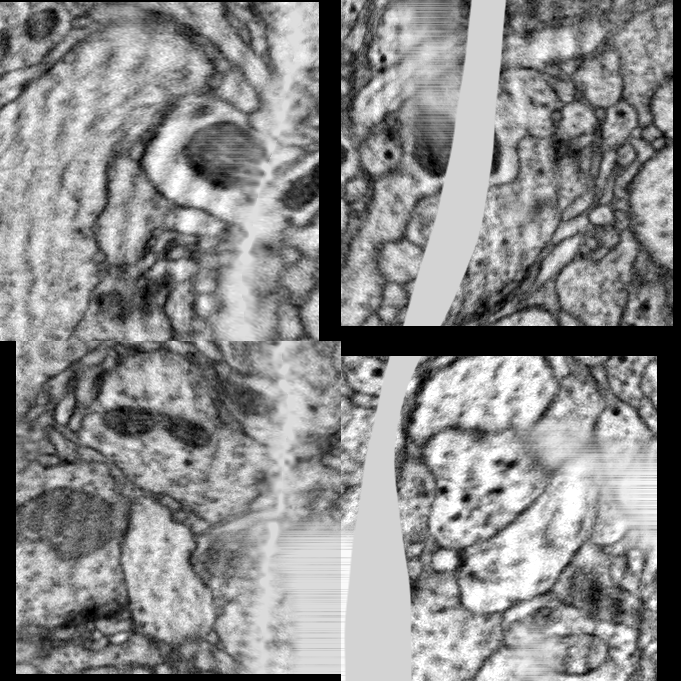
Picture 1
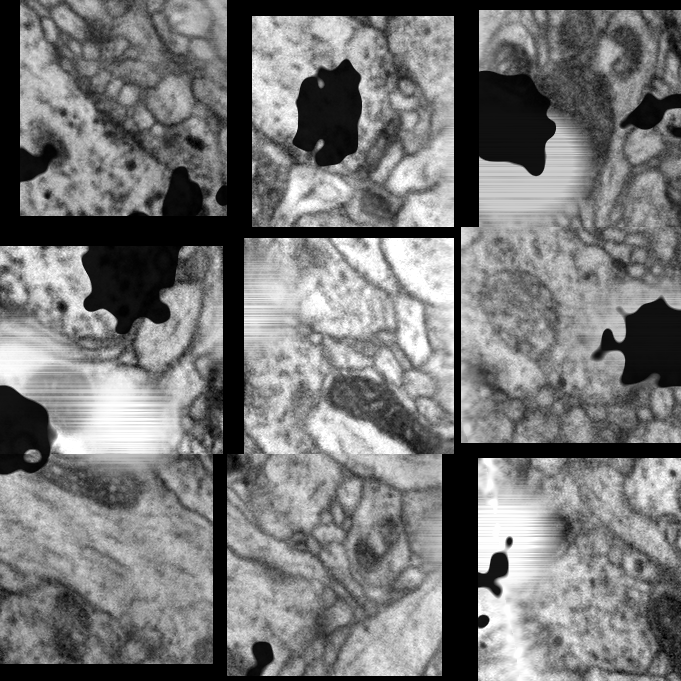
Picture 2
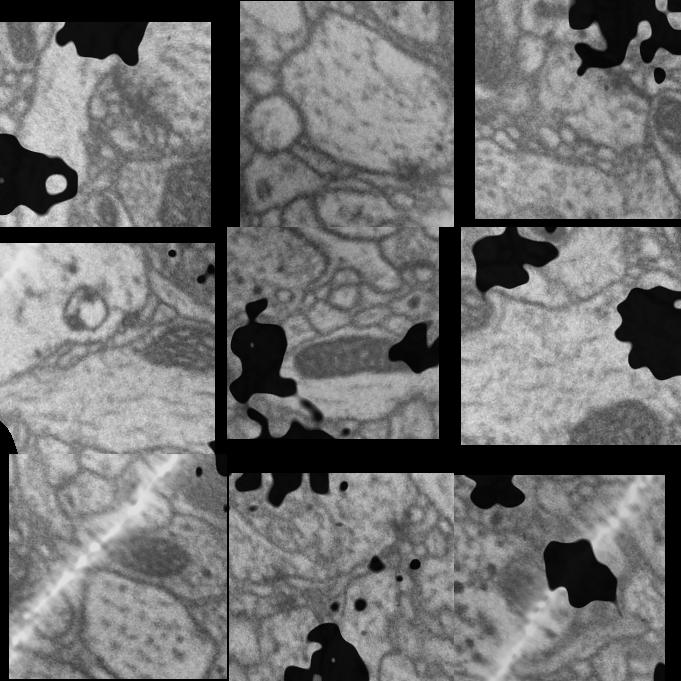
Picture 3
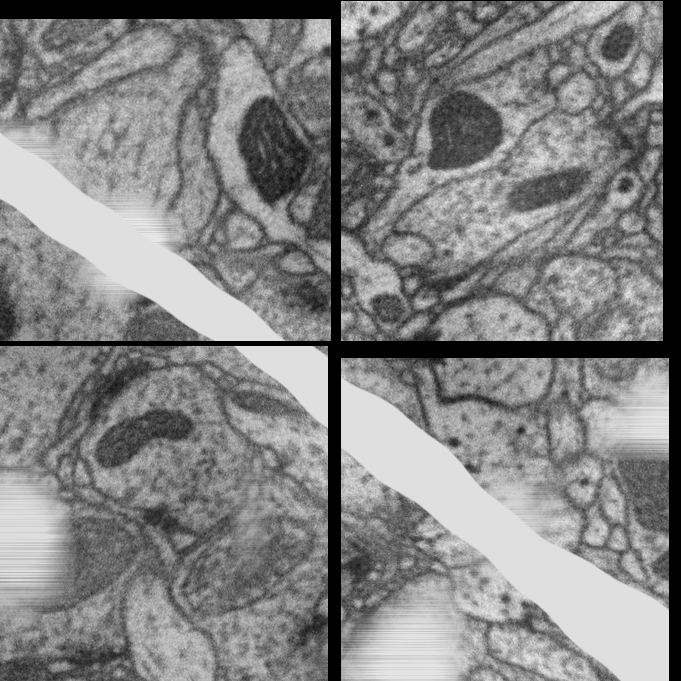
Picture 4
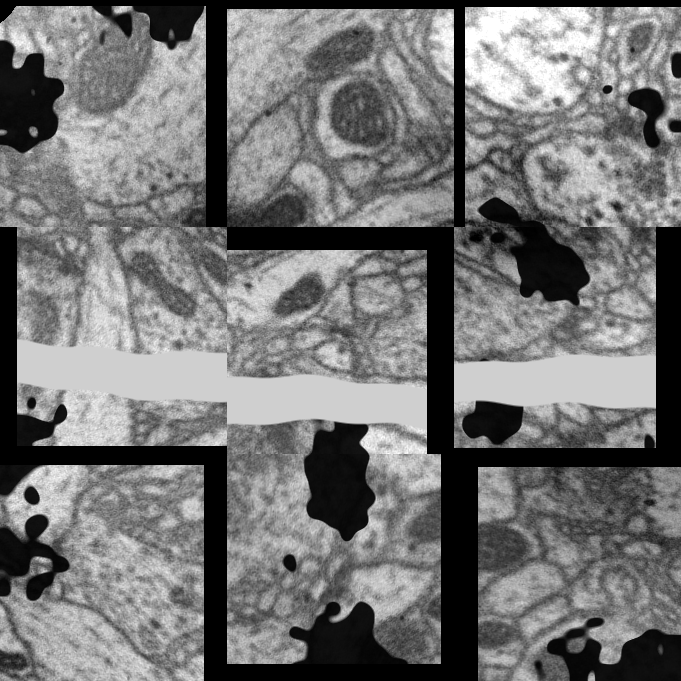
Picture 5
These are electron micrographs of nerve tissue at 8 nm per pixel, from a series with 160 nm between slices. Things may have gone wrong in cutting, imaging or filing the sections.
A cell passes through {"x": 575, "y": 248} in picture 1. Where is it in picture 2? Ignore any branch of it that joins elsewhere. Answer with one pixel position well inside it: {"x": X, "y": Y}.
{"x": 411, "y": 339}

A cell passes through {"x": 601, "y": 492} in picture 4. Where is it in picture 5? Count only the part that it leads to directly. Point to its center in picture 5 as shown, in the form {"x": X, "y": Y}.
{"x": 548, "y": 613}

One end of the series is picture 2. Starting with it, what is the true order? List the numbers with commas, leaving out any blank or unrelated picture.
2, 3, 5, 1, 4

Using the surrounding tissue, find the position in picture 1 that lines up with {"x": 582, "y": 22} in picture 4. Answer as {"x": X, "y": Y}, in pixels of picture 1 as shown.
{"x": 572, "y": 44}

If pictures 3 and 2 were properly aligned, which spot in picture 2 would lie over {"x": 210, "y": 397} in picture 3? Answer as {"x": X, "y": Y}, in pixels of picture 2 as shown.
{"x": 114, "y": 538}

